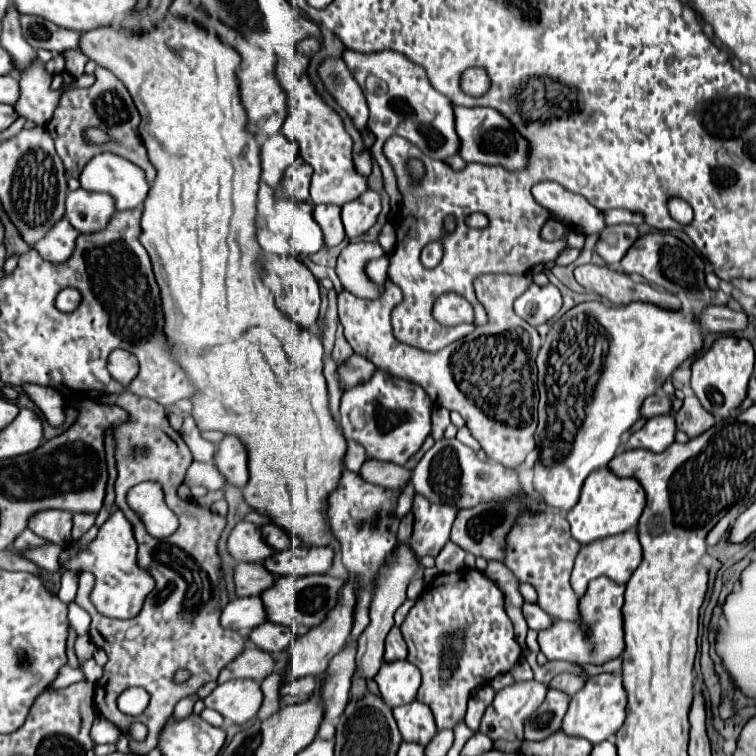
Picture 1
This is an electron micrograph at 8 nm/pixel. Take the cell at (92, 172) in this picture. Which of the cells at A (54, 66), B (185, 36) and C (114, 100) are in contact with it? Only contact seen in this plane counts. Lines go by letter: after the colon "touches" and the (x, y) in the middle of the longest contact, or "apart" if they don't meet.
A: apart
B: touches (146, 195)
C: touches (121, 157)

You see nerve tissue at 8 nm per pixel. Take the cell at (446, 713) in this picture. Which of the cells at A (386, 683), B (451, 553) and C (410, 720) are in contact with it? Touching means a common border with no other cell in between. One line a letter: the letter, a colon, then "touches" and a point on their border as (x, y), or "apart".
A: touches (420, 674)
B: touches (452, 572)
C: touches (430, 710)

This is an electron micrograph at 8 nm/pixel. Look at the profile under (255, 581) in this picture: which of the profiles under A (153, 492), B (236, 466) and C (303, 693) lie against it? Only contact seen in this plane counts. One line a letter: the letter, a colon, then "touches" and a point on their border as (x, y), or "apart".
A: apart
B: apart
C: apart

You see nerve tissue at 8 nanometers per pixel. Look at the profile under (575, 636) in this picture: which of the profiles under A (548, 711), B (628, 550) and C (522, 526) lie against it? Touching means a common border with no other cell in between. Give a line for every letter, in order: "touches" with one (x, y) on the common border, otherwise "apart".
A: apart
B: touches (601, 576)
C: touches (571, 619)

